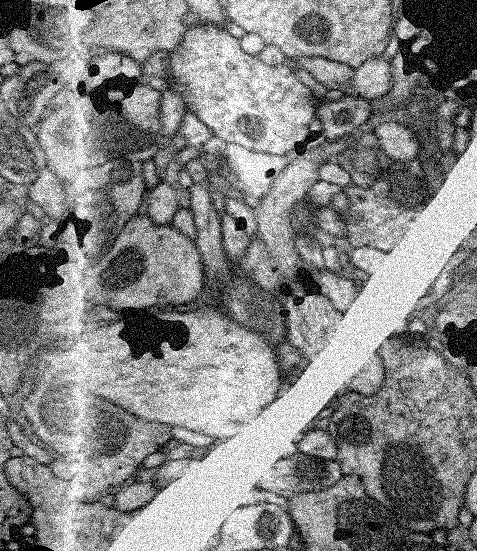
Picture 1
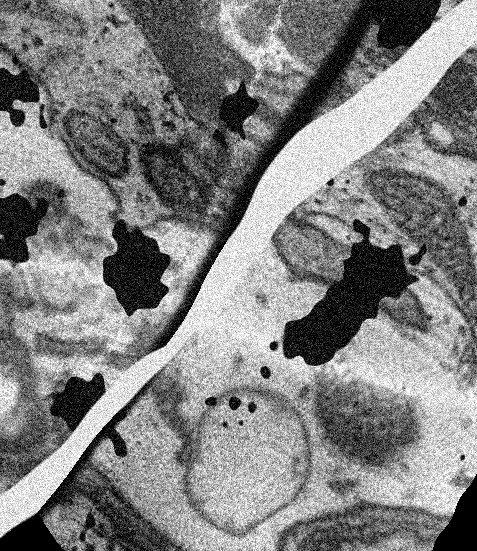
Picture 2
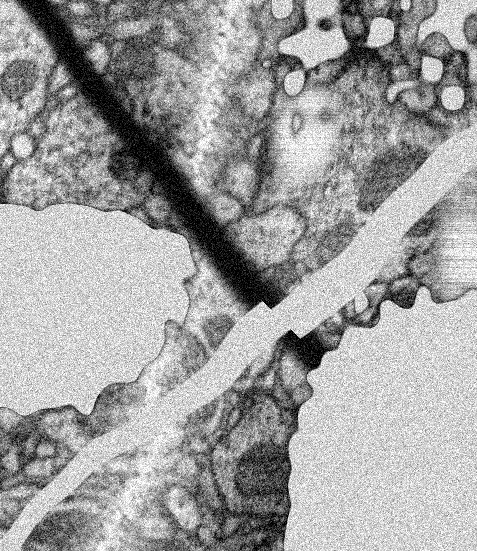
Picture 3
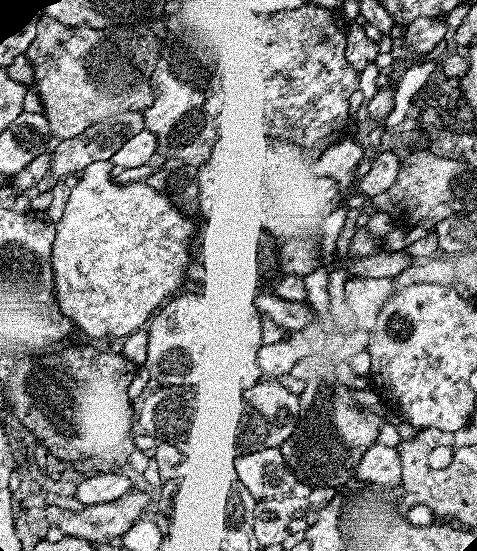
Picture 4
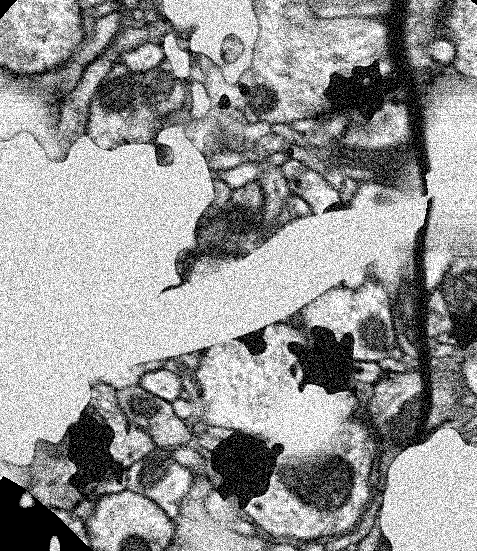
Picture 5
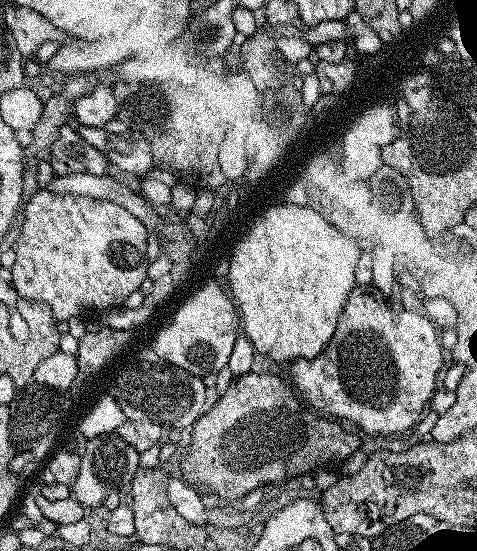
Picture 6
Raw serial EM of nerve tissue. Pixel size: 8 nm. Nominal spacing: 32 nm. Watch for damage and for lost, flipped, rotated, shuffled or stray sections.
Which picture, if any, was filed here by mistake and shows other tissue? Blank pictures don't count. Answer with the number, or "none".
2

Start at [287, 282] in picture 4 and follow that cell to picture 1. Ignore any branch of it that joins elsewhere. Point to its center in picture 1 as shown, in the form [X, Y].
[233, 236]

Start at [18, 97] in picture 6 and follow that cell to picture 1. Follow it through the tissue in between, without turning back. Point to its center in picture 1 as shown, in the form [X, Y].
[369, 81]

